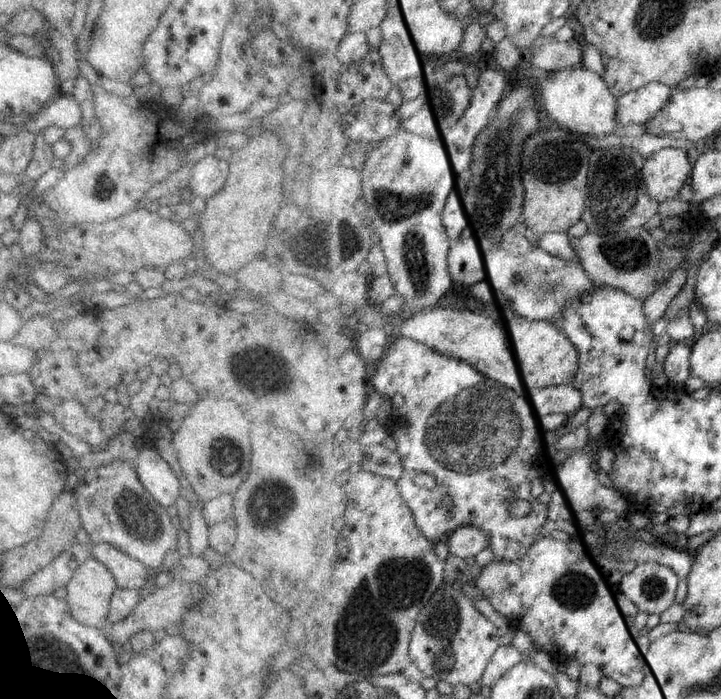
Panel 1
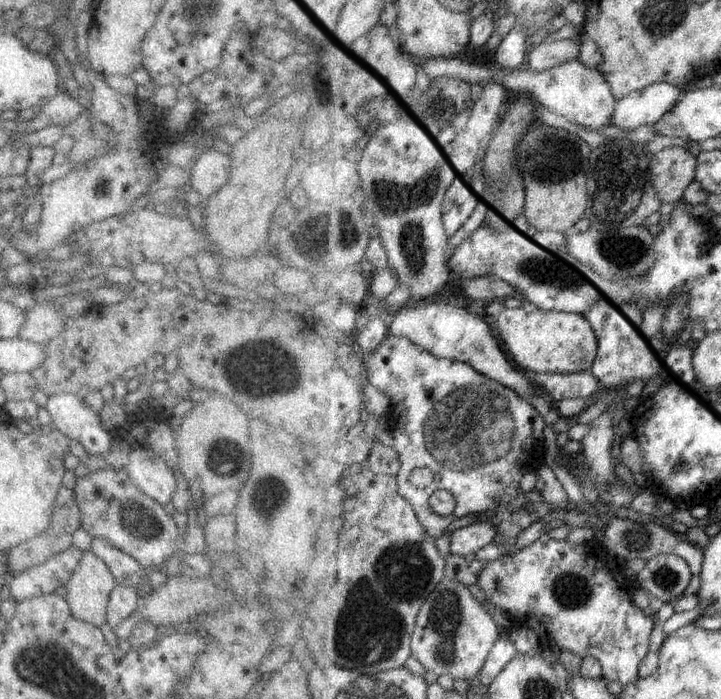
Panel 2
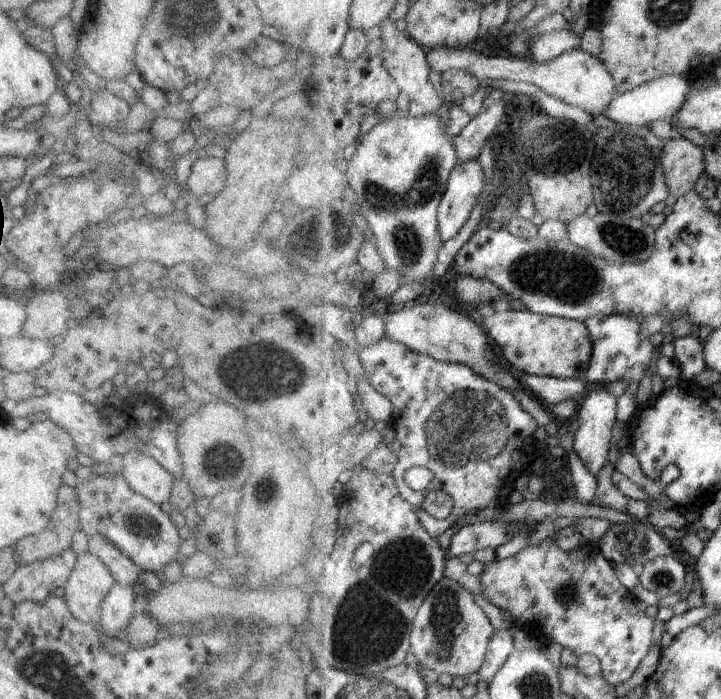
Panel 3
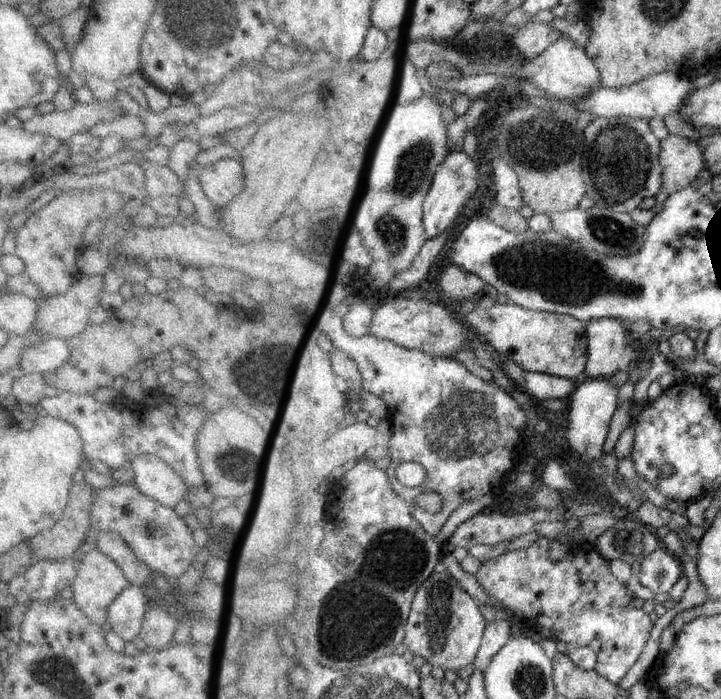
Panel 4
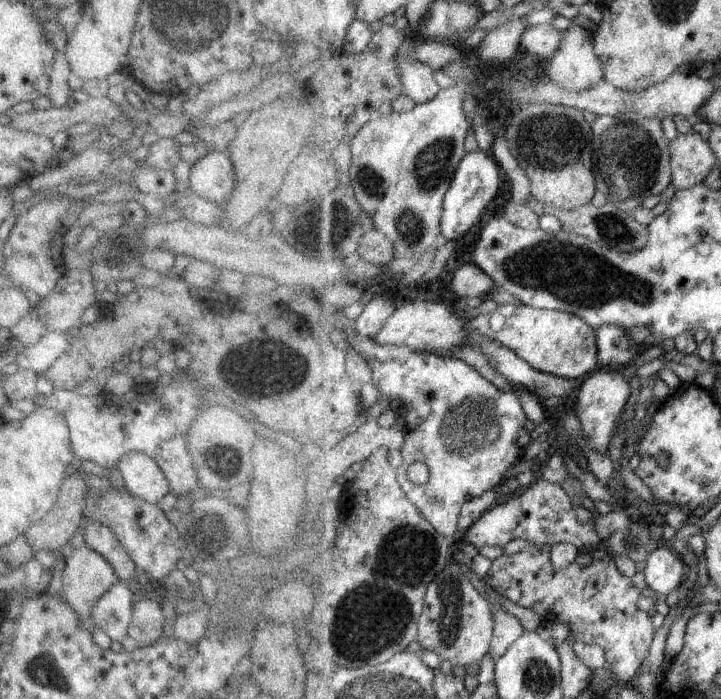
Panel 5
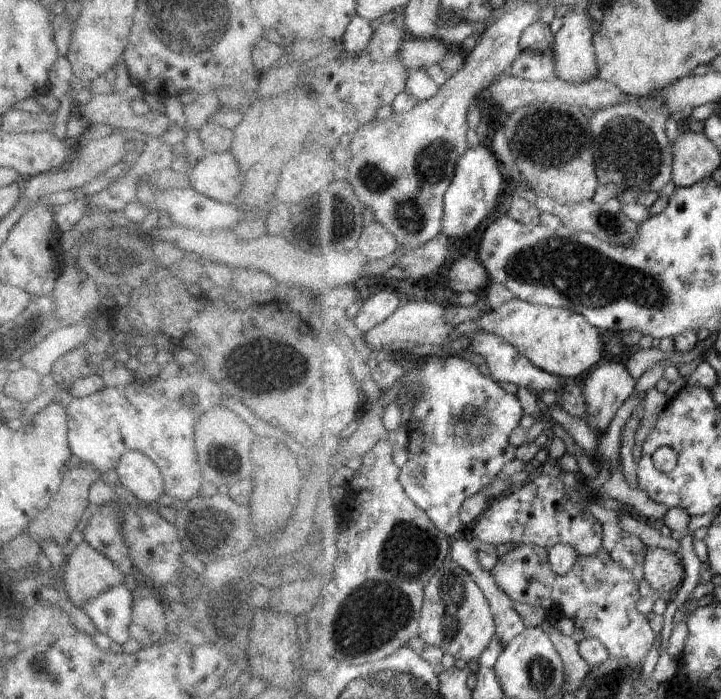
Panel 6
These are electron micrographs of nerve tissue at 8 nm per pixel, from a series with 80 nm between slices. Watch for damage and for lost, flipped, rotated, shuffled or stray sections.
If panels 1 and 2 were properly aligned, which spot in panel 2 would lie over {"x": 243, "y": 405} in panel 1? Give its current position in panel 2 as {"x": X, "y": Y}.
{"x": 241, "y": 405}

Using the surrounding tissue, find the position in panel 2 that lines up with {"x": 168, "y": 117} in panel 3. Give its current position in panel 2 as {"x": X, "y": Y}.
{"x": 173, "y": 113}

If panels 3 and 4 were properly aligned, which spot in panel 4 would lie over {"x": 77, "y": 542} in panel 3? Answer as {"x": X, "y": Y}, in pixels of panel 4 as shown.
{"x": 87, "y": 544}

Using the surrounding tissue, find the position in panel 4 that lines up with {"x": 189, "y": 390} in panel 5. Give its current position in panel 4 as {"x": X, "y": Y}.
{"x": 202, "y": 393}

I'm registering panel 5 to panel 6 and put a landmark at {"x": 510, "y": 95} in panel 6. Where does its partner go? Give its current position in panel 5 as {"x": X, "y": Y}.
{"x": 510, "y": 95}

